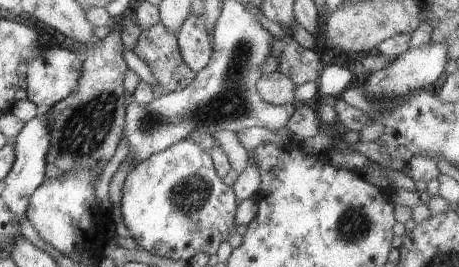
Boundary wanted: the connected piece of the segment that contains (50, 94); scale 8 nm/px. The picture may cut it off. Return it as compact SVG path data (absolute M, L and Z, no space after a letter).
M61 46L41 49L38 57L32 58L26 65L27 99L35 103L41 111L52 108L78 87L82 70L83 61L70 49Z

